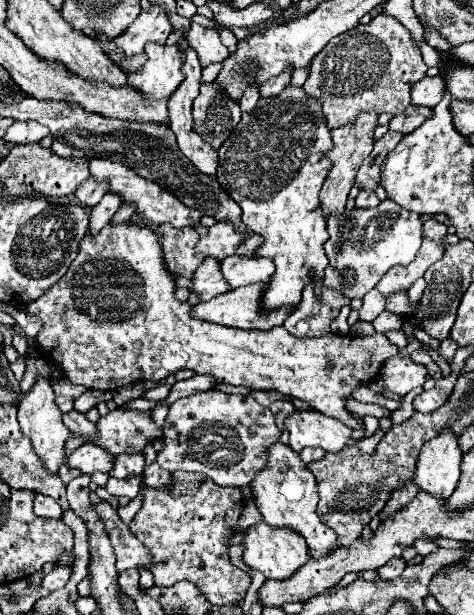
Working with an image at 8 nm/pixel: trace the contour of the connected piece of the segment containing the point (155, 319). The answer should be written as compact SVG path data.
M106 225L96 237L84 237L76 259L60 283L52 285L42 297L30 301L24 309L42 321L42 331L36 335L42 357L50 357L64 375L86 389L116 391L136 381L152 379L160 381L178 369L192 369L200 375L212 375L218 383L242 385L246 389L278 391L294 399L306 401L316 411L342 419L348 427L362 427L362 419L352 415L344 407L344 399L352 395L352 389L368 383L378 375L382 363L398 353L384 335L374 333L370 337L360 335L334 335L324 337L294 337L282 325L268 331L244 331L228 329L208 321L198 321L188 315L190 303L180 303L174 295L174 279L168 273L162 257L162 247L154 231L134 225Z

